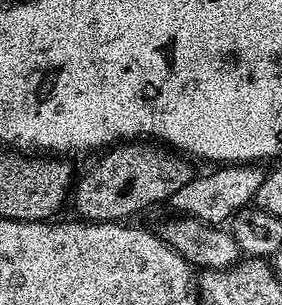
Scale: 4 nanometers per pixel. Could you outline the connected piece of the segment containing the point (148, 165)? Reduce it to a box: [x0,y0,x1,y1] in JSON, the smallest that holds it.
[70,142,194,222]

